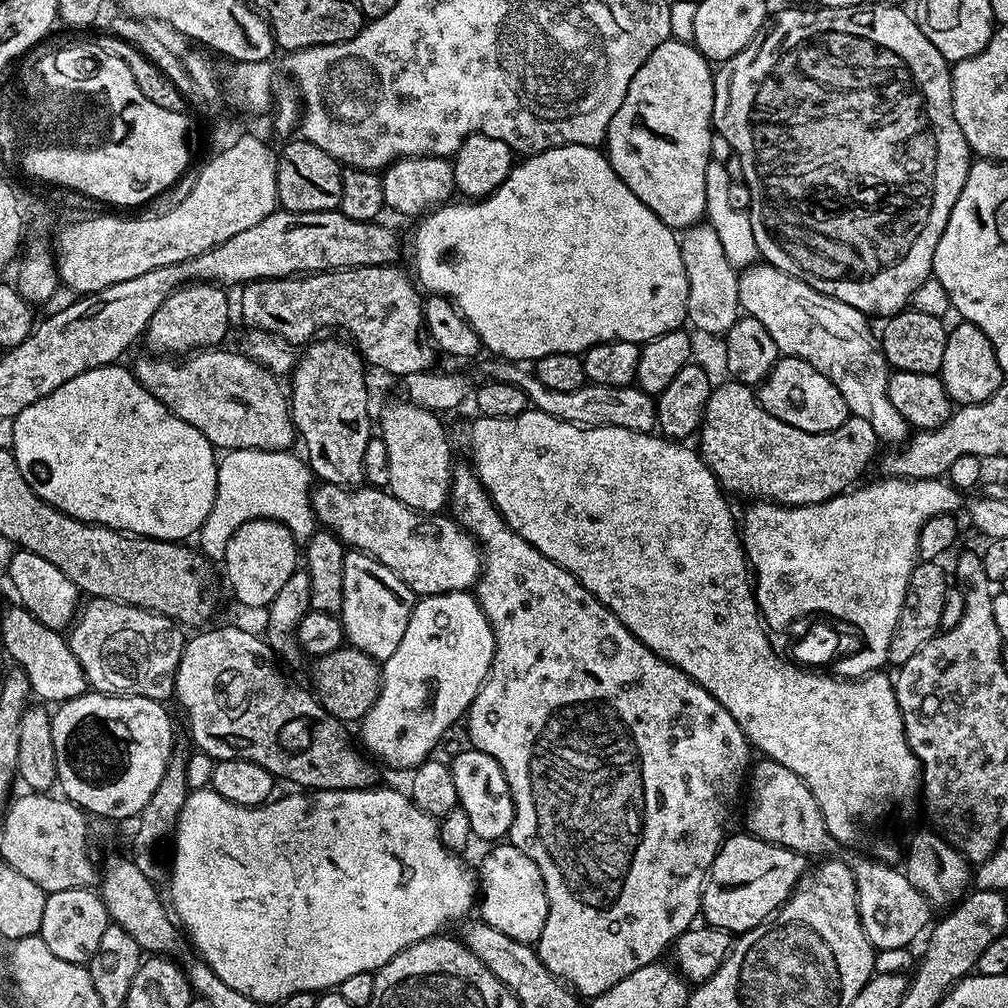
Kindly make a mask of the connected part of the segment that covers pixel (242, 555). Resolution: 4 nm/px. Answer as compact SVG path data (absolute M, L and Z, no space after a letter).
M251 520L238 526L226 546L222 561L237 602L248 608L267 609L274 594L278 594L278 590L282 590L282 586L290 579L290 574L298 571L296 544L297 537L292 536L286 525L277 520Z

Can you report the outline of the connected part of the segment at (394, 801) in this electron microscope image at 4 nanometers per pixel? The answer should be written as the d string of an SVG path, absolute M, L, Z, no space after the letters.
M211 786L198 788L189 791L186 802L181 806L180 814L174 821L176 849L173 850L172 856L170 852L170 875L166 880L169 896L167 899L170 901L171 911L186 940L188 935L187 943L200 959L208 963L210 970L214 970L214 974L222 978L226 986L238 990L238 994L246 994L246 998L262 1006L279 1005L280 1001L290 998L290 994L299 992L319 994L325 990L335 989L354 974L375 973L377 968L386 966L386 962L390 962L390 958L394 958L402 950L437 935L443 929L440 927L444 923L455 925L463 921L467 917L464 915L471 908L473 911L478 900L478 880L473 869L471 872L460 861L461 857L440 841L437 821L422 810L418 810L411 795L404 793L403 796L402 793L383 786L358 790L343 788L333 792L323 790L293 792L296 792L293 796L284 796L281 800L272 798L251 808L222 798L222 794L218 794Z

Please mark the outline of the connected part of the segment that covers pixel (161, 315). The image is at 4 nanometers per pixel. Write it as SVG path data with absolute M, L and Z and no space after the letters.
M185 282L175 288L162 302L162 306L154 310L154 318L150 318L142 337L143 343L148 343L147 351L152 354L191 354L197 350L223 345L224 335L228 332L228 296L224 292L227 291L215 282Z

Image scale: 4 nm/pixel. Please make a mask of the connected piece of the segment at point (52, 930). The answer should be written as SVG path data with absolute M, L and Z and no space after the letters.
M71 888L49 892L46 898L46 910L42 910L42 926L39 935L50 949L50 954L62 958L62 962L74 962L87 965L94 950L98 950L98 941L106 934L110 921L108 911L99 895L92 888Z

